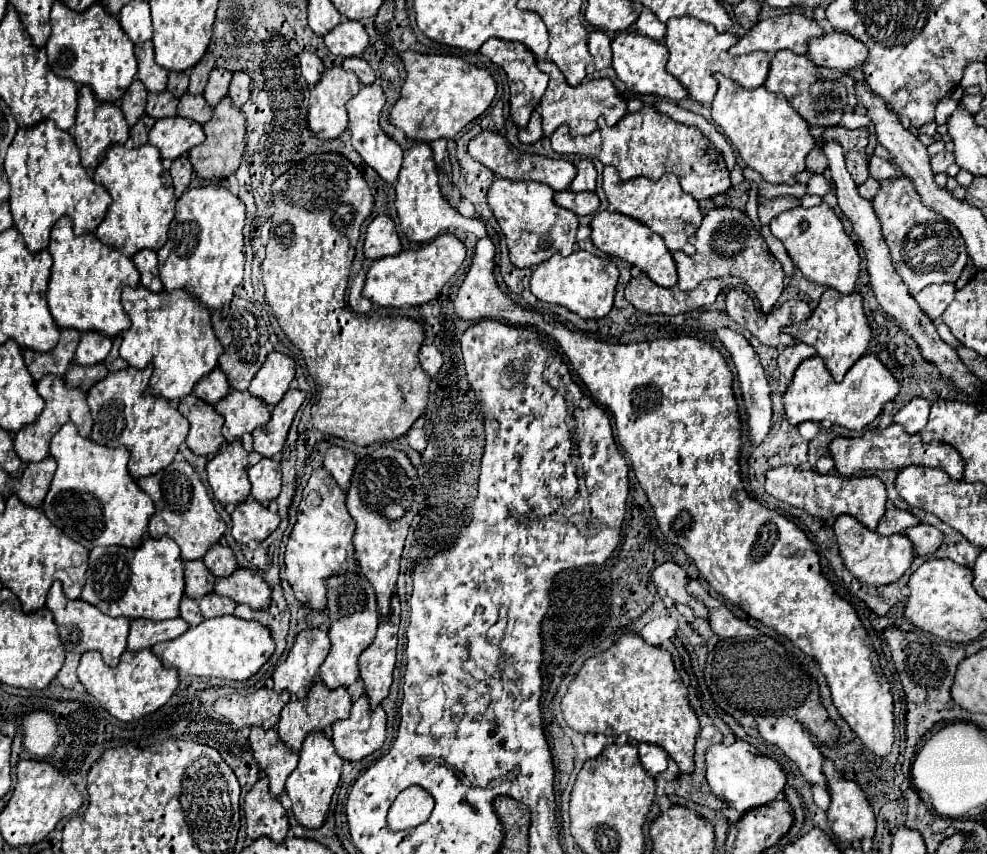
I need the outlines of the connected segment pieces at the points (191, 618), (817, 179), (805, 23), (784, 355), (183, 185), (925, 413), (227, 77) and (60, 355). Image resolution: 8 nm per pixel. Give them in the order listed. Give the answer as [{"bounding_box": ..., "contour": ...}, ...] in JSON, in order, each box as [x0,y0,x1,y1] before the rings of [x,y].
[{"bounding_box":[181,596,203,626],"contour":[[[187,596],[181,600],[181,618],[187,624],[191,624],[191,626],[197,626],[197,624],[203,622],[203,616],[201,616],[201,610],[199,610],[197,600],[187,598]]]},{"bounding_box":[807,174,829,196],"contour":[[[813,174],[807,182],[807,192],[817,194],[817,196],[825,196],[829,192],[829,182],[821,174]]]},{"bounding_box":[729,14,825,56],"contour":[[[785,14],[785,16],[775,16],[775,18],[767,18],[757,22],[751,32],[743,38],[739,38],[739,42],[729,48],[731,56],[741,56],[741,54],[749,54],[749,52],[767,52],[767,54],[775,54],[779,50],[793,50],[795,54],[807,54],[807,44],[811,38],[819,38],[823,36],[825,30],[817,24],[817,20],[801,16],[801,14]]]},{"bounding_box":[777,342,817,380],"contour":[[[797,342],[795,346],[791,346],[791,348],[783,348],[781,352],[779,352],[779,358],[777,358],[777,362],[779,362],[779,372],[787,378],[787,380],[791,380],[793,378],[793,372],[797,370],[797,366],[803,362],[803,360],[807,360],[807,358],[811,358],[811,356],[815,356],[817,352],[811,348],[811,346],[807,346],[807,344],[801,344],[801,342]]]},{"bounding_box":[169,156,193,198],"contour":[[[181,156],[181,158],[177,158],[177,162],[171,164],[169,172],[171,172],[171,178],[173,178],[175,196],[179,198],[189,188],[189,182],[191,182],[191,176],[193,176],[193,166],[191,166],[187,156]]]},{"bounding_box":[895,398,931,434],"contour":[[[913,398],[909,404],[905,404],[897,414],[895,422],[901,424],[909,434],[917,434],[921,428],[925,428],[927,418],[929,418],[929,408],[931,404],[921,398]]]},{"bounding_box":[205,68,231,106],"contour":[[[215,68],[209,76],[209,82],[207,82],[207,88],[205,88],[205,100],[209,106],[217,106],[221,98],[227,96],[227,90],[229,90],[229,82],[231,82],[231,72],[229,70],[223,70],[223,68]]]},{"bounding_box":[23,330,81,382],"contour":[[[61,330],[61,342],[57,344],[55,350],[51,350],[51,352],[25,350],[23,358],[25,358],[27,370],[33,376],[33,380],[37,382],[45,374],[65,376],[69,364],[73,362],[73,354],[79,344],[79,336],[81,334],[77,330]]]}]

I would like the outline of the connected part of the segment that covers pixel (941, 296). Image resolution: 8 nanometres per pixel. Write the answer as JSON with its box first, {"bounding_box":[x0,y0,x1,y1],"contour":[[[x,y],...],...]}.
{"bounding_box":[913,284,955,320],"contour":[[[931,284],[929,288],[923,288],[921,292],[913,294],[921,310],[931,318],[937,320],[945,308],[953,302],[955,298],[955,286],[953,284]]]}

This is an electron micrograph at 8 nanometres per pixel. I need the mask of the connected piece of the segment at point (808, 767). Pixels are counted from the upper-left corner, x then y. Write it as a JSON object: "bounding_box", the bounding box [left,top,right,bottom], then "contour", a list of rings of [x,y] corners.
{"bounding_box":[757,716,827,788],"contour":[[[757,716],[757,730],[759,734],[773,746],[781,748],[783,754],[797,762],[801,774],[811,782],[811,784],[821,784],[827,788],[825,776],[821,772],[821,752],[813,744],[811,736],[803,730],[803,726],[789,716]]]}

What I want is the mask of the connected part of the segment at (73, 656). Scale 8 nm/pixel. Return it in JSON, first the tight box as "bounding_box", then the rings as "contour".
{"bounding_box":[57,652,81,688],"contour":[[[67,652],[65,664],[63,664],[63,668],[61,668],[59,676],[57,676],[57,680],[59,680],[61,686],[65,686],[65,688],[73,688],[73,686],[79,682],[77,672],[75,672],[79,660],[81,660],[81,654],[77,654],[77,652]]]}

